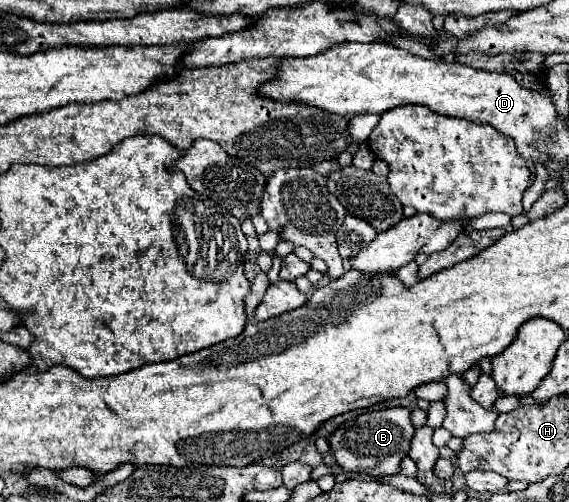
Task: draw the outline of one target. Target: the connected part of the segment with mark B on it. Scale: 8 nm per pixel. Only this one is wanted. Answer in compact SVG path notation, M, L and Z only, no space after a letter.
M389 407L381 411L361 413L349 419L347 423L343 423L341 427L337 427L329 437L335 465L343 473L355 473L355 475L371 475L371 477L397 475L399 463L409 453L411 437L415 433L415 427L411 425L409 415L411 415L411 409Z

